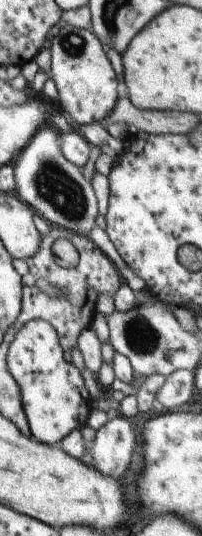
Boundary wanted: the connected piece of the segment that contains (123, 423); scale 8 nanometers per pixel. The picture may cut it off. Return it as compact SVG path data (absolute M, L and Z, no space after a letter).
M118 415L96 431L89 453L94 457L94 469L100 469L104 475L118 479L132 465L136 449L138 437L132 429L132 423L123 415Z

